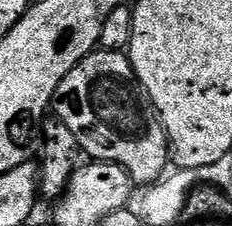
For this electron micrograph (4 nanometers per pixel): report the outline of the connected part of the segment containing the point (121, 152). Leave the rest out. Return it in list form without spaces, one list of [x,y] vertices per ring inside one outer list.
[[[97,49],[74,69],[70,69],[70,73],[56,90],[54,115],[63,121],[70,133],[74,133],[77,148],[83,154],[85,151],[89,160],[122,165],[133,184],[151,185],[169,170],[168,134],[164,131],[155,107],[148,102],[148,96],[136,79],[132,62],[124,51]]]

